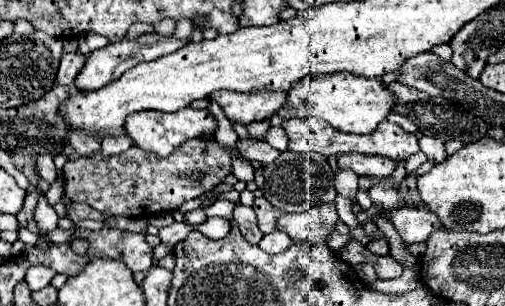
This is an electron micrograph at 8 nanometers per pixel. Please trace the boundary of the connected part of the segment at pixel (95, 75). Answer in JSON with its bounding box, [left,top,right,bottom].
[74,34,184,92]

